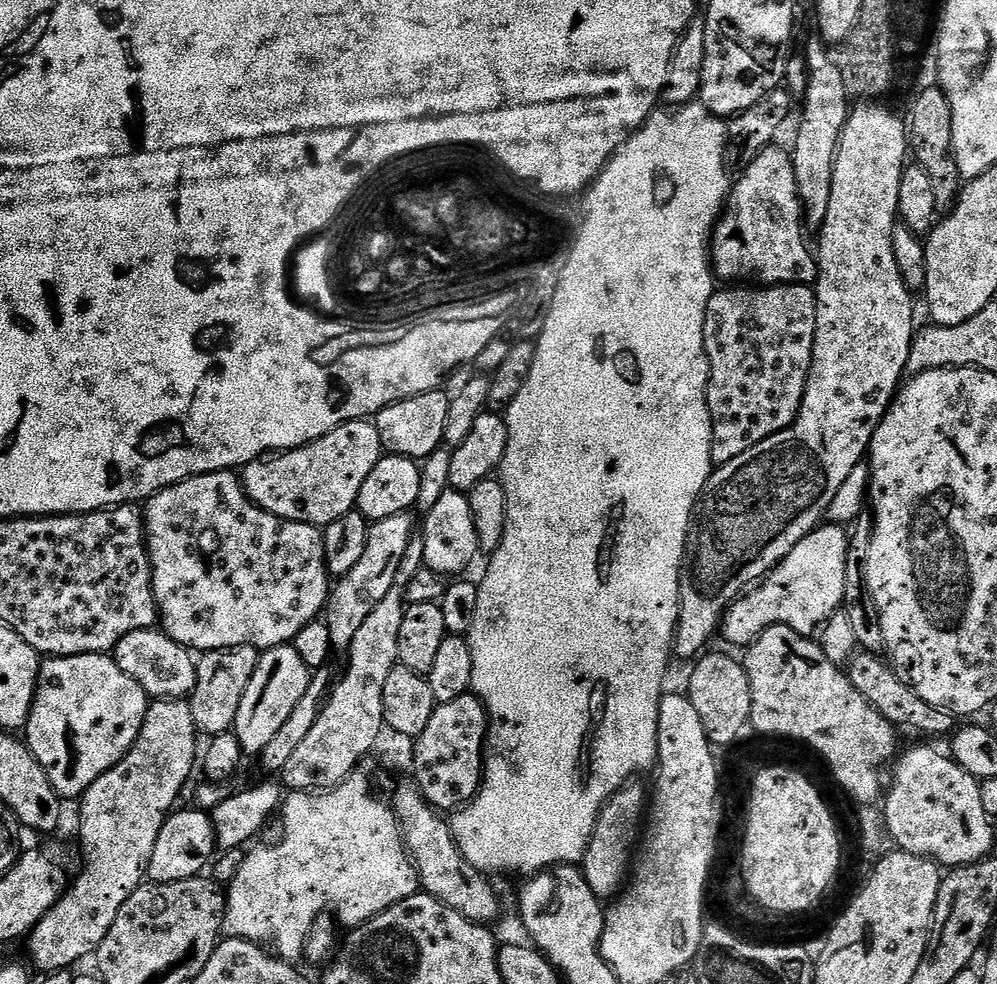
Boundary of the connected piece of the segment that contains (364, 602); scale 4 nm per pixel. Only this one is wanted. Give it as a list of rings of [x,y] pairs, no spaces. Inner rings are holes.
[[[408,512],[394,514],[394,518],[382,518],[369,527],[366,538],[366,551],[362,558],[344,576],[335,581],[328,593],[326,611],[322,619],[330,630],[330,642],[333,649],[340,654],[347,653],[354,642],[354,634],[358,634],[362,622],[374,611],[374,606],[386,598],[390,586],[394,586],[394,574],[398,574],[398,562],[402,562],[402,554],[406,554],[406,546],[410,546],[410,538],[414,531],[411,515]]]

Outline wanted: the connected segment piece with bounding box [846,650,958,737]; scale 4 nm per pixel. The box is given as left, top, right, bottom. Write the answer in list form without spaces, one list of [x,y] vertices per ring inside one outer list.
[[[867,650],[857,651],[848,660],[846,671],[854,690],[858,690],[858,694],[866,698],[868,705],[878,710],[878,714],[882,714],[882,718],[886,718],[898,730],[909,728],[910,731],[921,732],[924,736],[947,737],[957,727],[957,717],[938,706],[930,706],[930,702],[922,702],[922,698],[914,694],[912,687],[902,682],[895,668],[883,655]]]

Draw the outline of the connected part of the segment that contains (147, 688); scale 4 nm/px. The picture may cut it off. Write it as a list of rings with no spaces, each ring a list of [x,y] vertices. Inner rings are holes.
[[[138,630],[134,634],[126,634],[116,644],[114,659],[120,669],[150,698],[163,698],[166,700],[179,700],[191,697],[196,685],[196,662],[197,657],[189,649],[174,642],[163,630]]]

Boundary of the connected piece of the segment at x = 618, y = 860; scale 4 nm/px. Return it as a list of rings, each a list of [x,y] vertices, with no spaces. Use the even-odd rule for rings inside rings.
[[[640,782],[625,784],[604,803],[604,809],[596,819],[594,834],[584,852],[584,877],[590,890],[594,890],[594,894],[601,898],[615,897],[625,887],[634,860],[634,849],[642,836],[642,821],[646,816],[646,788],[644,792],[643,786],[636,783]]]

